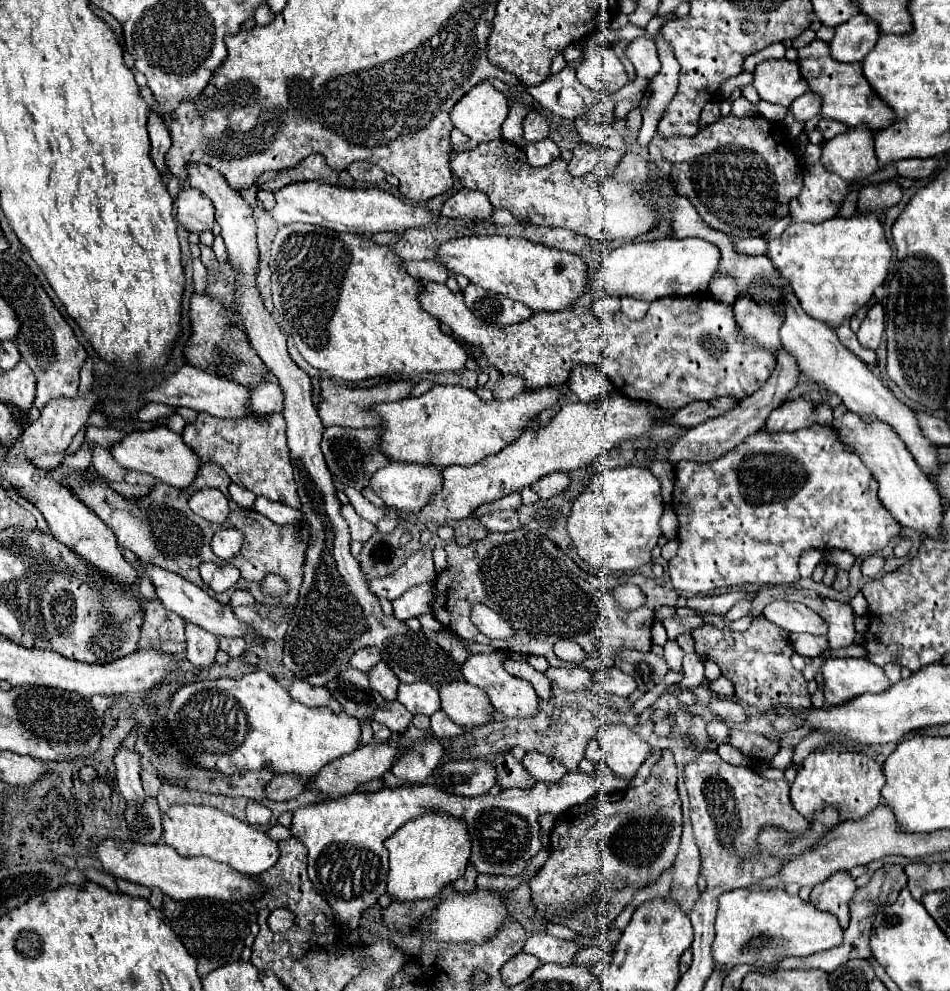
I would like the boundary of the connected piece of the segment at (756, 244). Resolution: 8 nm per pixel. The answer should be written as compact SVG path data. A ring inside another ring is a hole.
M731 238L735 244L735 250L745 256L759 256L765 254L767 242L763 238Z

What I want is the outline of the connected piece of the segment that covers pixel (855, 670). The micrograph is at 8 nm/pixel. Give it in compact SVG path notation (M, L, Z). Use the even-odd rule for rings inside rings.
M827 658L821 670L827 706L841 706L867 692L881 694L891 686L883 668L865 658Z

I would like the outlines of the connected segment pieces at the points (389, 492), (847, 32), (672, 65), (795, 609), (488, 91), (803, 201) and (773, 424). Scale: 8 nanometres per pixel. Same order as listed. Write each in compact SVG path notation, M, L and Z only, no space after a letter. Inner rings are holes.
M393 462L393 464L385 466L383 470L375 472L375 476L371 480L371 488L377 496L381 496L385 500L387 506L397 508L399 512L419 512L443 488L441 470L443 470L441 466L433 466L433 464Z
M859 12L835 28L835 38L829 44L831 54L839 62L861 62L877 44L879 34L879 26Z
M657 34L655 46L657 46L657 54L659 54L659 60L663 66L661 66L661 72L649 82L649 90L639 104L641 114L643 114L643 126L641 126L639 138L637 138L639 146L649 144L651 134L655 134L657 124L659 124L667 104L675 96L677 84L679 84L679 62L673 56L671 44L661 34Z
M771 602L765 606L763 616L787 632L827 634L823 618L799 602Z
M485 80L453 106L451 122L475 142L491 142L501 138L501 124L507 112L509 102L505 94Z
M815 162L805 170L805 180L801 192L791 200L789 214L793 222L823 222L833 218L845 196L849 194L851 182L825 170L821 162Z
M803 396L791 398L771 412L763 430L767 430L767 432L793 432L793 430L809 428L809 426L817 424L815 408L817 408L817 404L803 398Z

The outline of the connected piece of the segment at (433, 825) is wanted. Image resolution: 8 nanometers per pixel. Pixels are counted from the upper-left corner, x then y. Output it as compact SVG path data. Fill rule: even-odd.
M429 810L389 836L385 840L385 848L389 850L391 866L387 892L399 902L415 902L433 898L445 884L451 884L463 876L471 856L471 836L465 820L457 820L441 810Z

